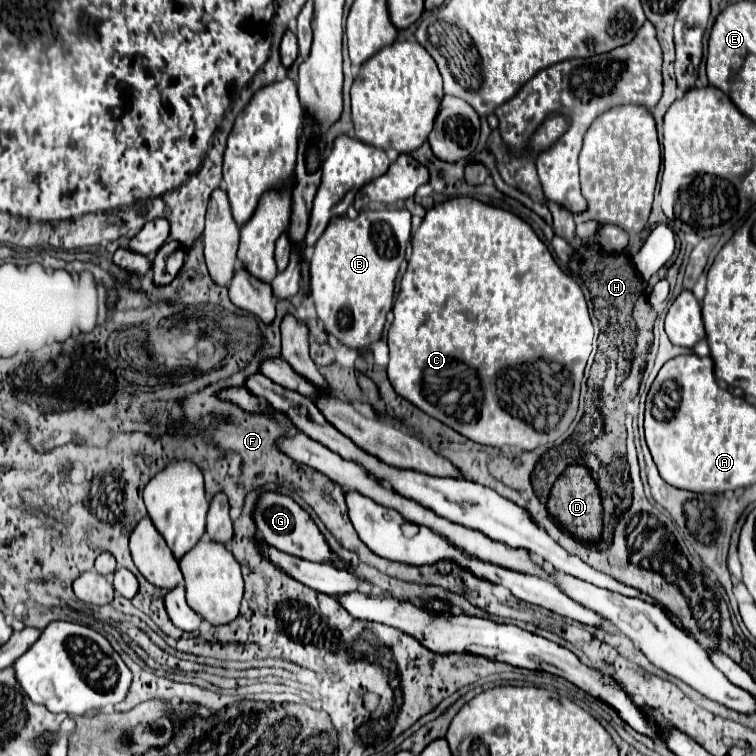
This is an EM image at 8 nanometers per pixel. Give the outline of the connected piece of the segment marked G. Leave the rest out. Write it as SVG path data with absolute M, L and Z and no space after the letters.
M264 492L258 500L258 506L254 510L254 520L256 526L266 540L266 544L280 548L282 552L288 552L292 556L298 556L302 560L310 562L330 562L336 568L344 568L344 562L340 562L328 548L324 536L316 528L316 524L310 520L310 516L288 496L274 494L274 492Z

